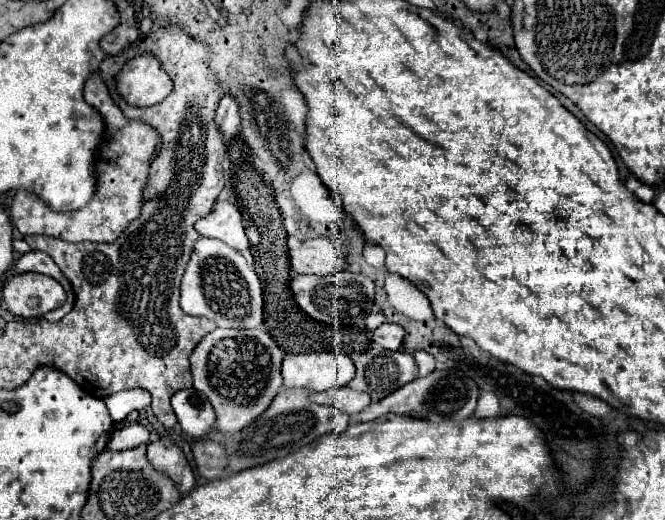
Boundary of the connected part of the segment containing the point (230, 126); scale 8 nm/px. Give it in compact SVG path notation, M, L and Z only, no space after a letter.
M225 95L221 99L221 103L215 111L215 127L219 127L225 145L229 145L231 139L237 135L237 131L239 131L239 107L237 107L233 97Z

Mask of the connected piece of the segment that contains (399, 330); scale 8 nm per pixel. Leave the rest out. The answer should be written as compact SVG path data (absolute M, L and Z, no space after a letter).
M383 323L381 327L377 327L373 331L373 341L379 343L383 349L399 349L401 347L401 341L403 341L403 335L405 335L405 329L401 325L395 325L395 323Z

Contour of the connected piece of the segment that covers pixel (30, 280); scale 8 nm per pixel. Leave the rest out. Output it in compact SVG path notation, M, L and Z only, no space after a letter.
M21 273L13 275L3 287L3 299L7 309L23 319L39 319L45 313L61 307L67 299L59 281L39 275Z

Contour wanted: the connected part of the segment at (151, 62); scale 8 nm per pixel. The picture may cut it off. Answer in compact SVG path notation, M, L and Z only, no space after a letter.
M153 55L133 57L121 69L117 81L121 97L135 107L151 107L161 103L173 89L173 81Z

